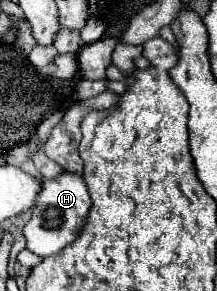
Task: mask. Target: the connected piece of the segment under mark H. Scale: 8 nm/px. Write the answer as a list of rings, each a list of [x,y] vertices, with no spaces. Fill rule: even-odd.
[[[63,173],[57,179],[43,181],[41,197],[37,199],[37,207],[31,213],[31,221],[25,225],[23,235],[27,239],[27,249],[33,251],[39,257],[57,255],[61,249],[71,245],[85,227],[89,219],[89,211],[93,207],[93,201],[89,197],[87,185],[81,175]]]

